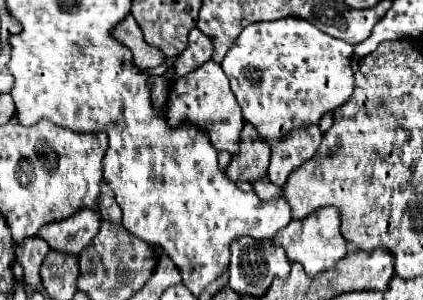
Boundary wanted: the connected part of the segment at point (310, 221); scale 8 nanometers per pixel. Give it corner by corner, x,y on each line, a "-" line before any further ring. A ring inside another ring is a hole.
334,207
318,209
304,219
292,219
284,231
276,233
272,243
276,243
276,247
282,247
290,261
300,263
310,277
332,267
346,255
346,239
340,233
340,213

